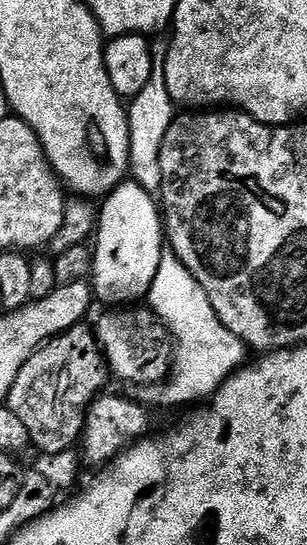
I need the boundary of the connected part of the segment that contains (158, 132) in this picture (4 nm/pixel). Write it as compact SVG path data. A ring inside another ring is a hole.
M158 42L152 44L152 73L150 82L142 86L137 96L131 97L127 105L128 133L130 134L130 176L133 181L142 185L151 194L159 193L162 186L162 166L160 151L166 138L166 130L170 130L174 117L177 115L177 105L170 98L170 90L166 90L164 77L164 59L168 57L168 44ZM132 104L132 105L131 105Z

